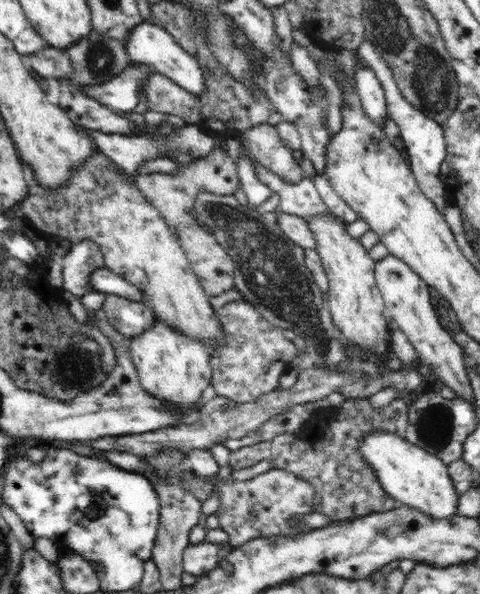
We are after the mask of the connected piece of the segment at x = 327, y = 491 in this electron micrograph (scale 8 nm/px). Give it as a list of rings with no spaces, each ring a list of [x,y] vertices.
[[[401,396],[381,408],[371,405],[370,402],[371,412],[367,412],[363,402],[367,400],[355,399],[355,421],[350,419],[347,415],[349,412],[340,406],[317,411],[297,434],[281,433],[270,441],[231,451],[228,466],[237,471],[255,466],[263,460],[270,460],[275,470],[287,470],[309,483],[315,489],[315,513],[322,513],[331,521],[353,520],[367,514],[389,512],[398,503],[383,491],[375,471],[363,462],[358,451],[358,442],[362,441],[371,429],[393,431],[399,437],[405,437],[408,406]]]

